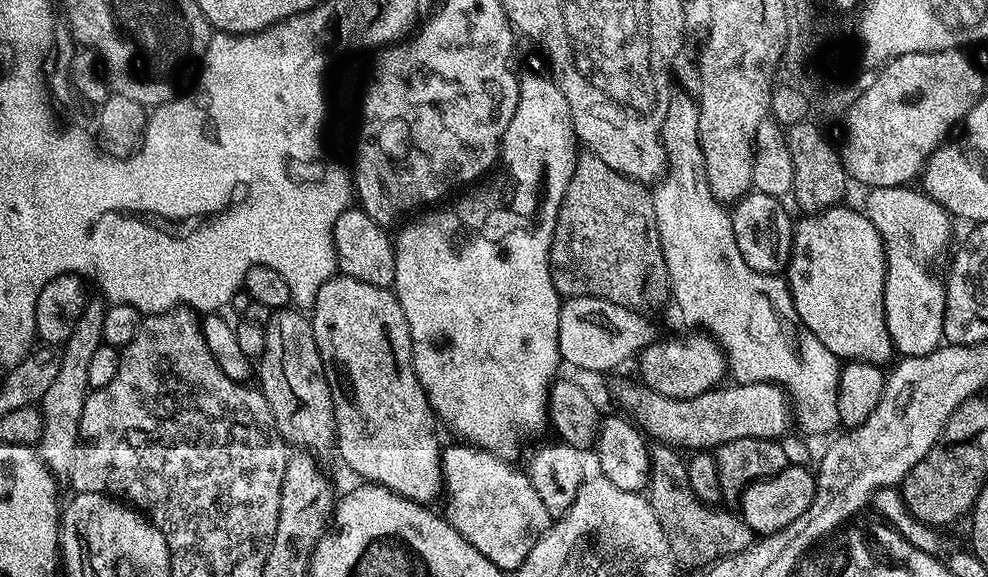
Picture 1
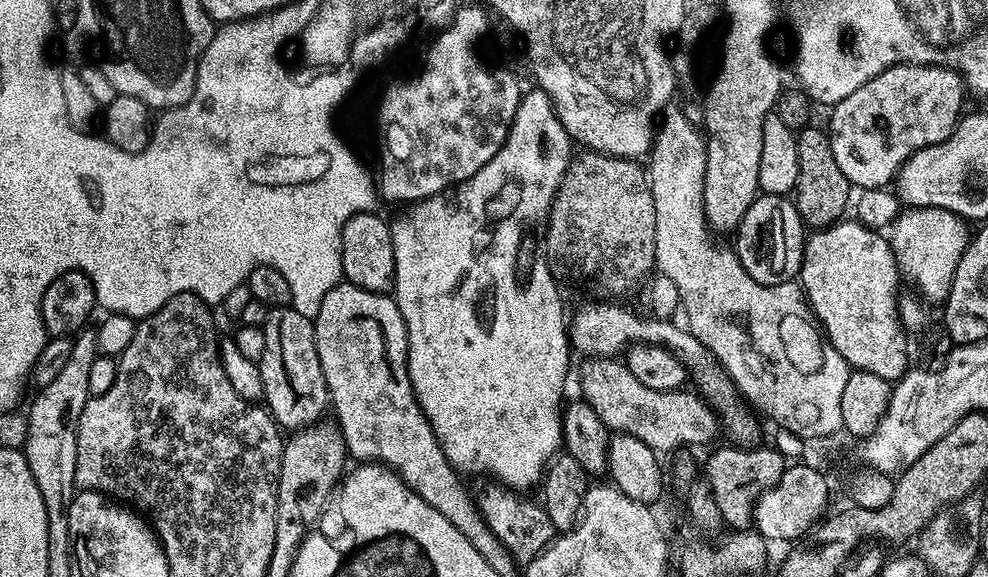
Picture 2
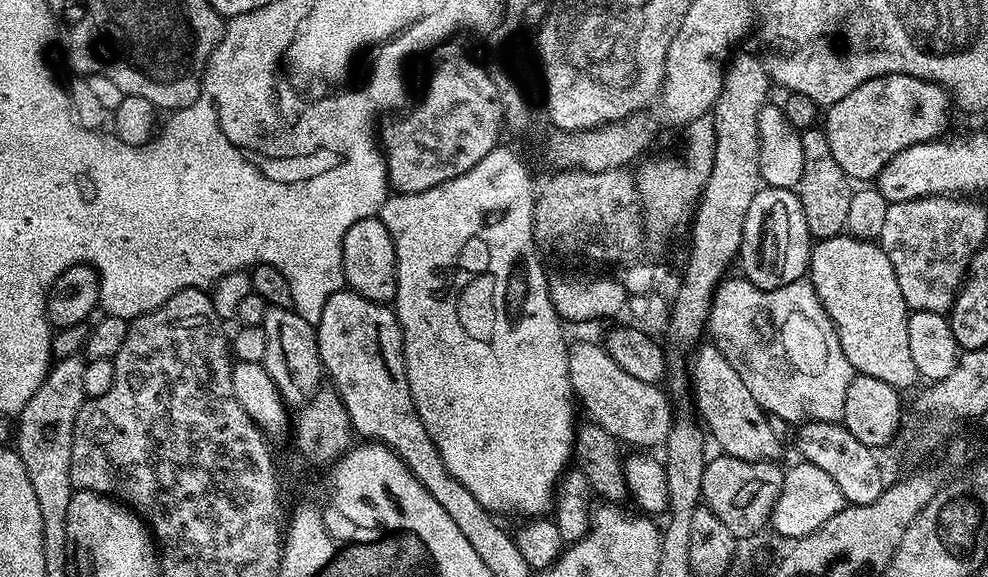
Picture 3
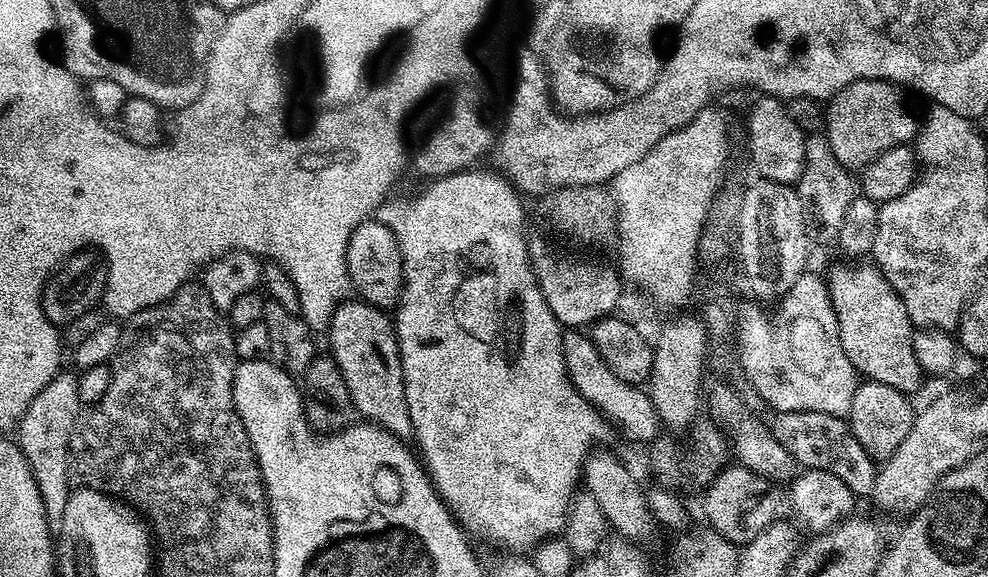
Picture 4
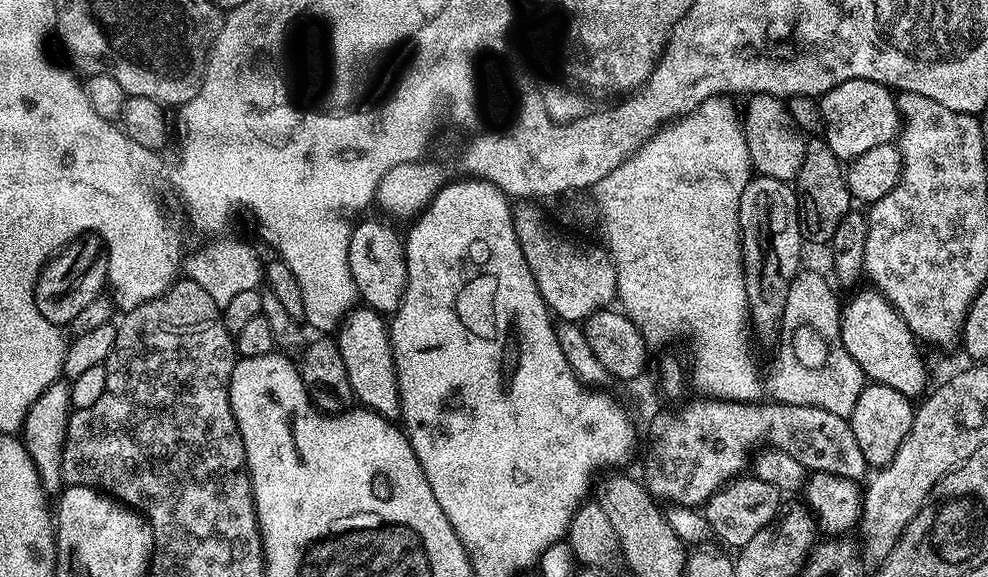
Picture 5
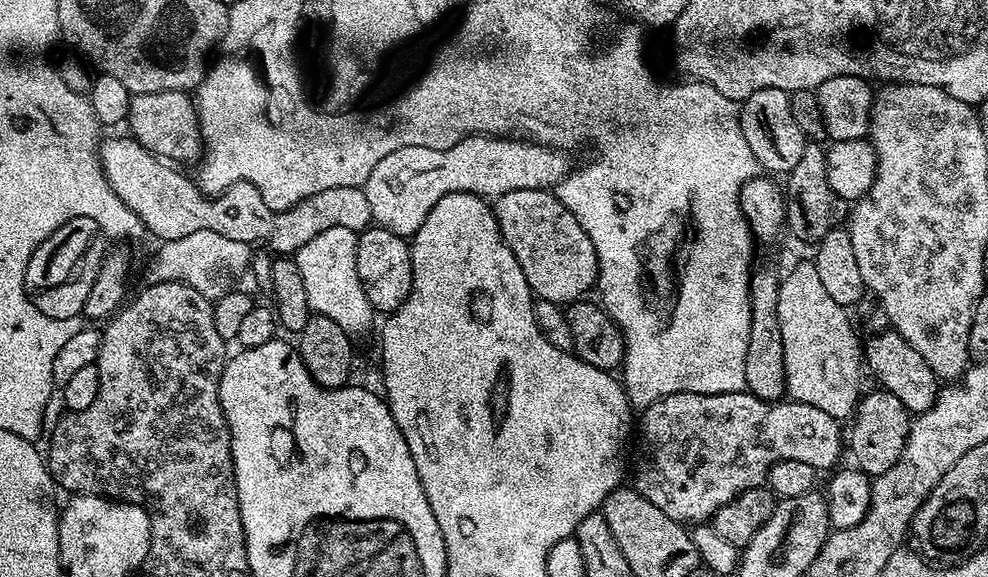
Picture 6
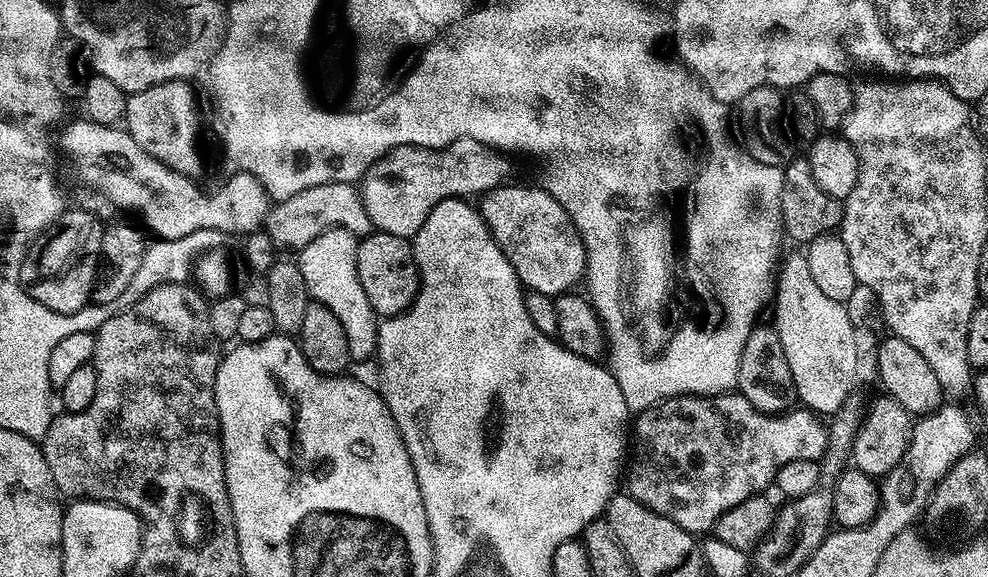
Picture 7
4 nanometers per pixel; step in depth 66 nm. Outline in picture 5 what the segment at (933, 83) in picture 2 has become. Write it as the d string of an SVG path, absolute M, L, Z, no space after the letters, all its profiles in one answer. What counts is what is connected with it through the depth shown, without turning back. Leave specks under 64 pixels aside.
M869 80L842 82L819 97L819 101L824 123L823 139L842 162L850 162L866 150L874 150L874 146L887 144L897 135L900 119L896 99L883 84Z

